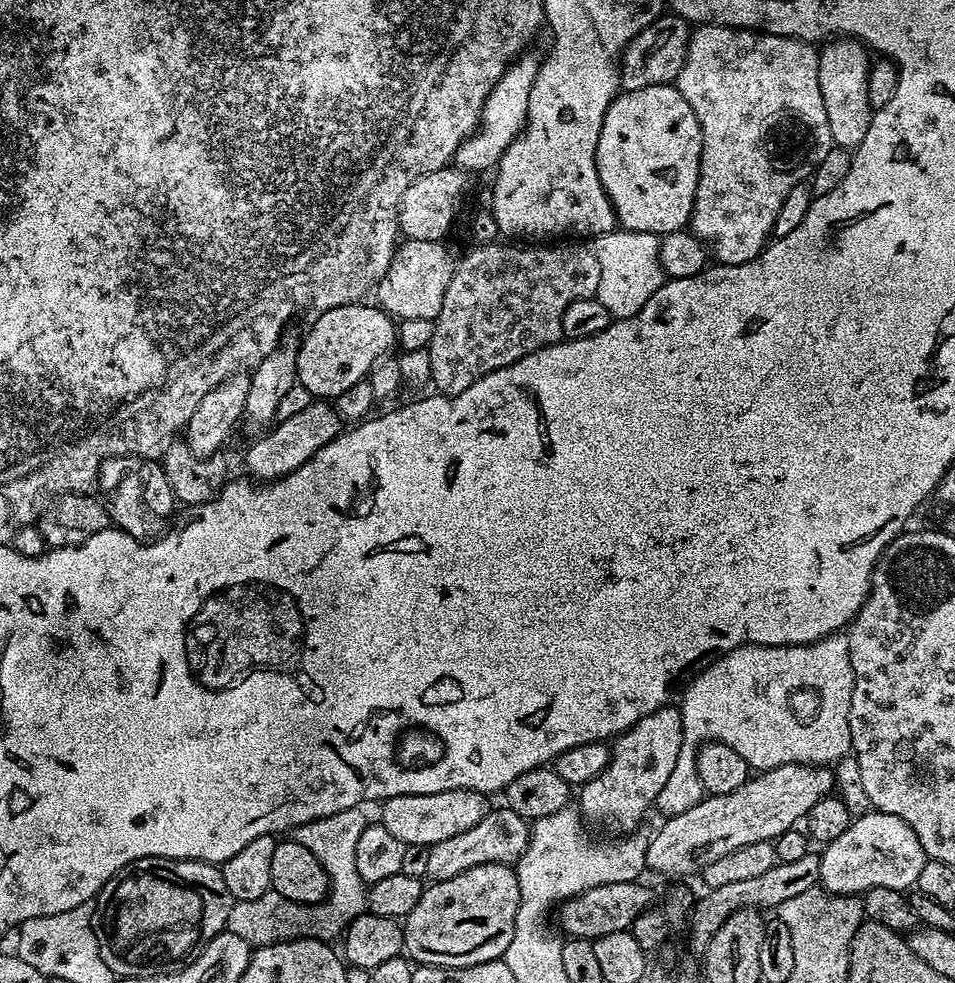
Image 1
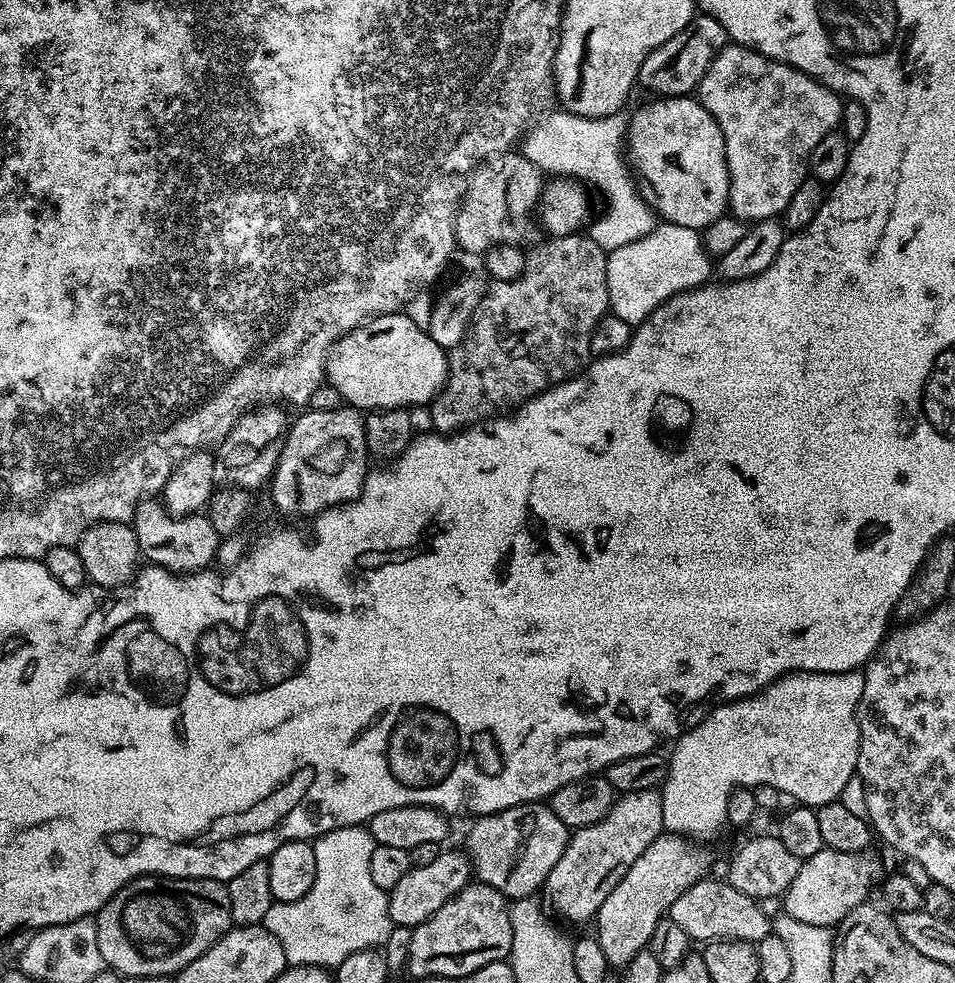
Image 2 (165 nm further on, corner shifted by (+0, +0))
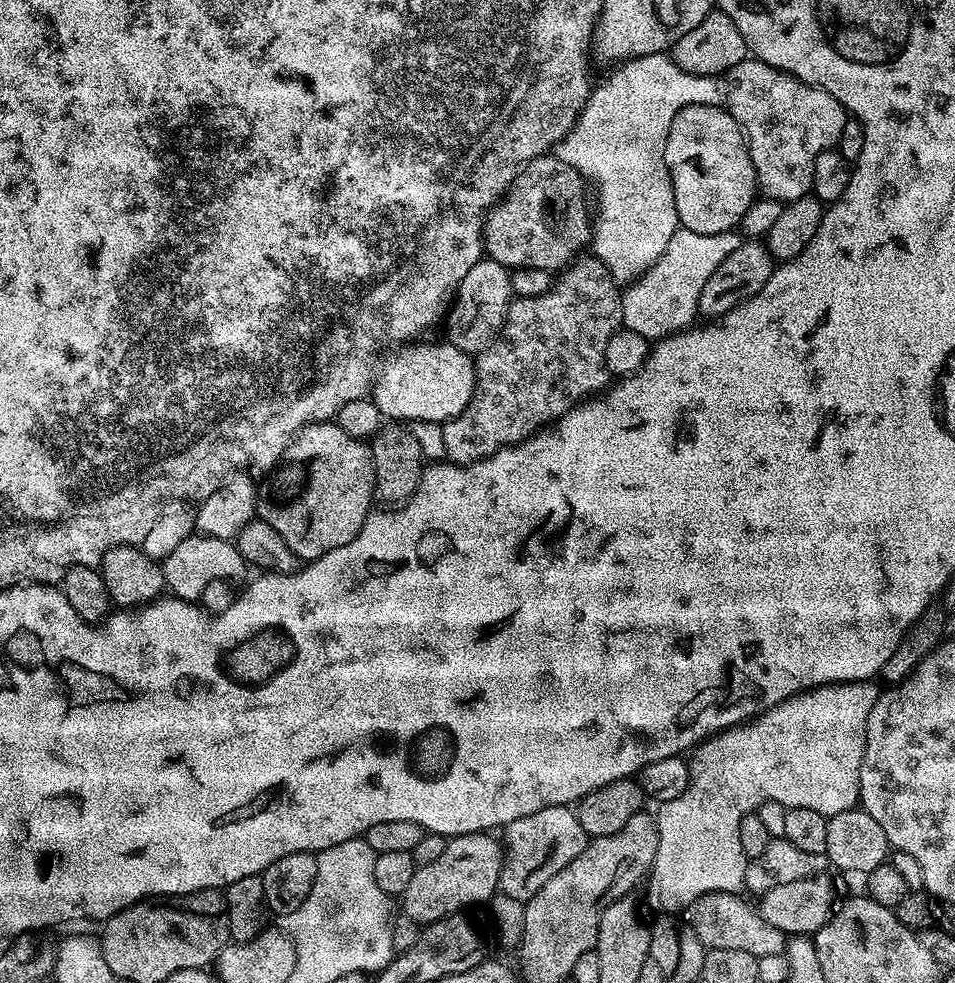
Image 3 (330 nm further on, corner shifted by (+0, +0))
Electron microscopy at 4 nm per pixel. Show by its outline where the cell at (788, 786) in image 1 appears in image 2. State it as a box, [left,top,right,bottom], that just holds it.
[594,834,709,965]

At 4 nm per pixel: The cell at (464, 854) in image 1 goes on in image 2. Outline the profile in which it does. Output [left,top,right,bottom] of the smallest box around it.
[466,802,570,901]

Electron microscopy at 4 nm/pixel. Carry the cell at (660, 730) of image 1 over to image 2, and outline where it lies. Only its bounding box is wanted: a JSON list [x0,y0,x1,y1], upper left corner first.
[543,788,665,920]

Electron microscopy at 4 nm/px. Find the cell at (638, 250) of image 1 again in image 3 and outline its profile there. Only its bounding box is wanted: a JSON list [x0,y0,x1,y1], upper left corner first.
[623,230,741,342]

